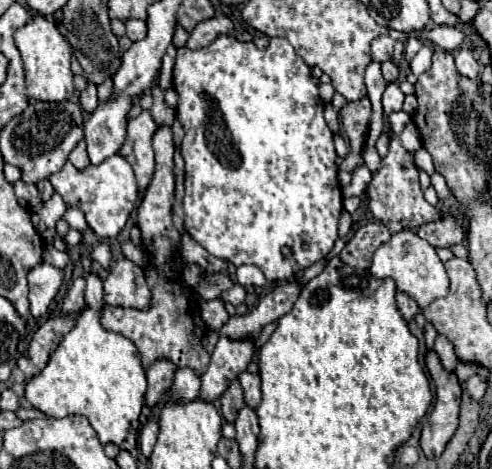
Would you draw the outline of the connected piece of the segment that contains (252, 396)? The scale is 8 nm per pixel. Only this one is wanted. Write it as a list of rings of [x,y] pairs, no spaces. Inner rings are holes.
[[[241,373],[239,375],[239,383],[243,387],[243,393],[245,393],[245,403],[255,409],[259,405],[259,399],[261,399],[261,379],[257,373]]]

